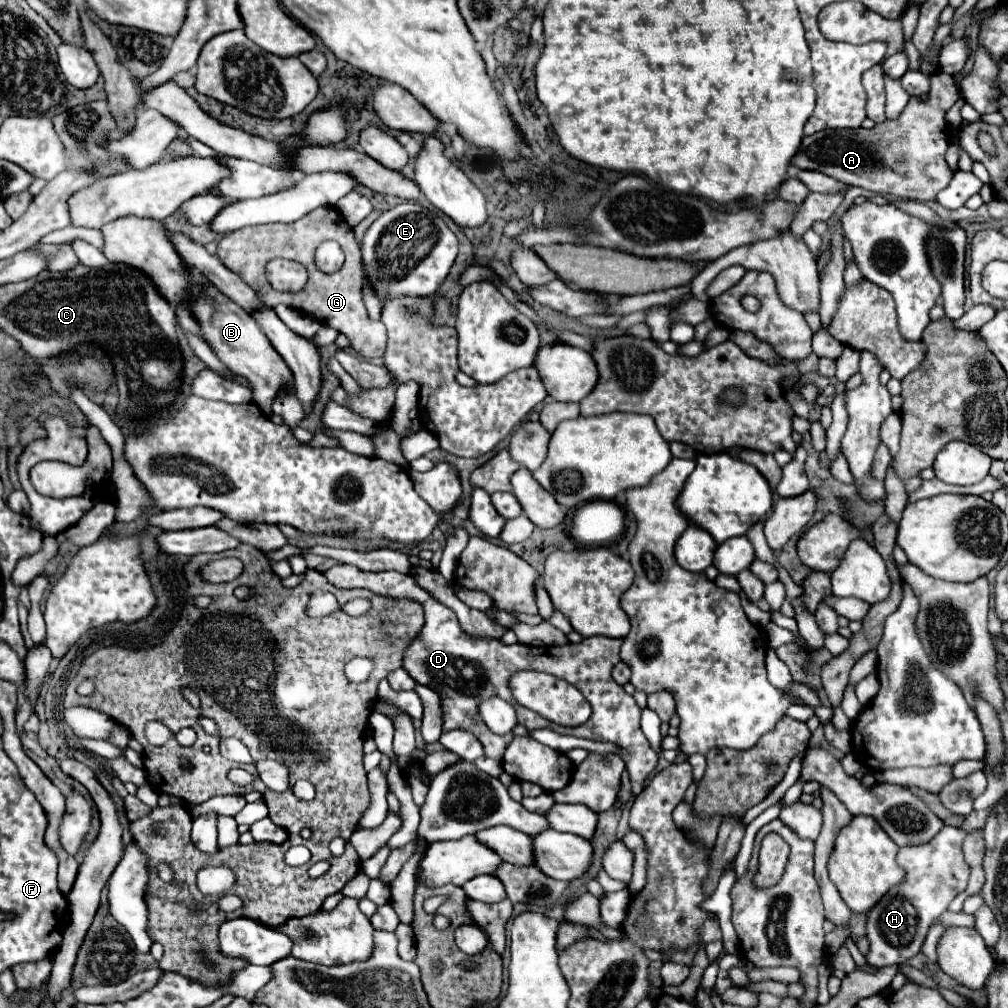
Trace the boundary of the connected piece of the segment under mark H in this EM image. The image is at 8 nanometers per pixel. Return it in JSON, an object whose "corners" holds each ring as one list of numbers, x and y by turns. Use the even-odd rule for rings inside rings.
{"corners":[[944,827,930,843,908,845,898,853,898,863,906,869,906,883,892,887,888,895,868,913,870,951,866,961,874,967,902,965,902,949,920,949,930,923,946,911,950,901,968,885,968,865,962,853,966,833,956,827]]}

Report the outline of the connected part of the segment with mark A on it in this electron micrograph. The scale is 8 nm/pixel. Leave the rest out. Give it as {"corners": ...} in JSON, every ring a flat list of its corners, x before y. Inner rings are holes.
{"corners":[[934,71,930,81,928,103,920,103,918,97,912,97,898,119,878,123,874,129,826,129,808,135,802,139,800,151,792,157,790,165,820,171,872,193,910,201,934,201,936,193,952,179,952,171,944,161,950,143,950,127,944,121,944,115,960,95,952,75]]}

